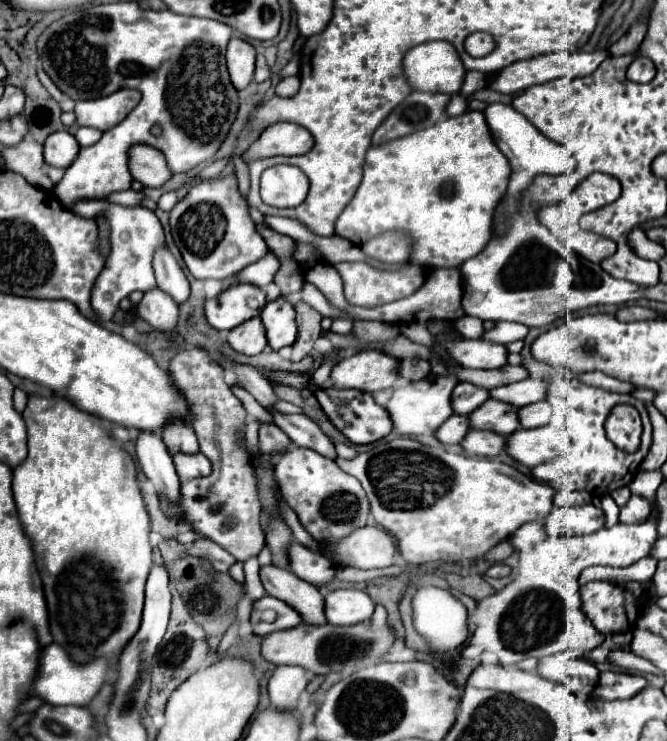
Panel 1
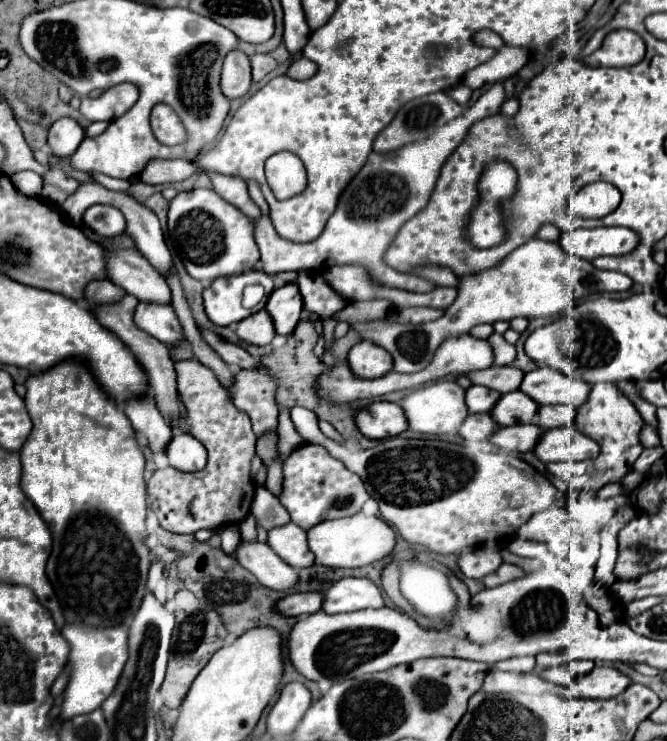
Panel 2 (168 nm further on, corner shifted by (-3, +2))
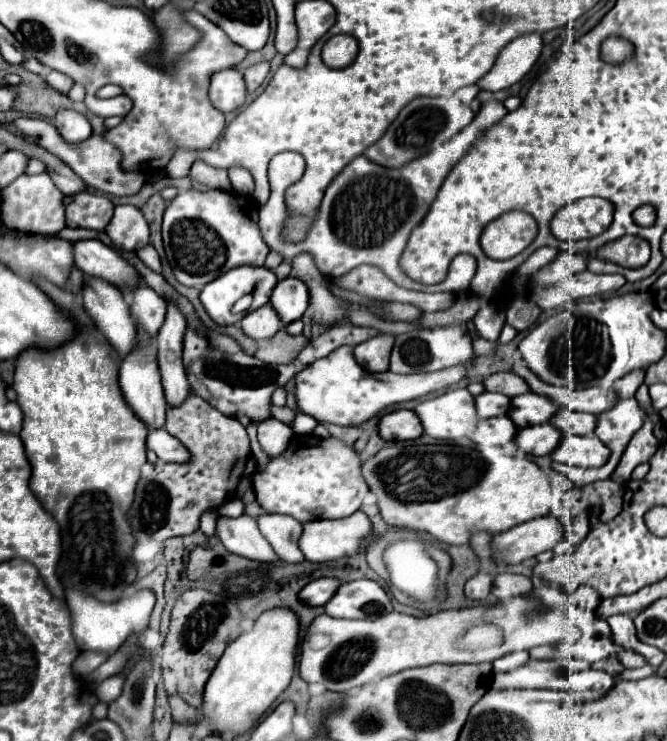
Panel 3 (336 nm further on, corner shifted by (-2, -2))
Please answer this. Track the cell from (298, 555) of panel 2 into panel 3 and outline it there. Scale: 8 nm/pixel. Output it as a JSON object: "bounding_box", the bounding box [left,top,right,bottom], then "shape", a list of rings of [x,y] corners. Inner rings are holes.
{"bounding_box":[257,513,305,563],"shape":[[[275,513],[275,515],[259,515],[257,525],[263,537],[271,543],[273,551],[285,563],[301,563],[305,559],[297,545],[303,531],[299,521],[295,521],[293,517]]]}

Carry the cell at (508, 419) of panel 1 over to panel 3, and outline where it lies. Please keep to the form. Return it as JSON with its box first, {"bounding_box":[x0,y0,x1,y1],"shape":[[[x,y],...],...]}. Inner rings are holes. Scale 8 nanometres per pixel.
{"bounding_box":[507,393,559,427],"shape":[[[523,393],[519,397],[511,399],[507,417],[519,427],[527,427],[527,425],[539,425],[549,421],[551,413],[555,413],[555,409],[559,409],[555,403],[551,403],[547,397],[537,395],[537,393]]]}

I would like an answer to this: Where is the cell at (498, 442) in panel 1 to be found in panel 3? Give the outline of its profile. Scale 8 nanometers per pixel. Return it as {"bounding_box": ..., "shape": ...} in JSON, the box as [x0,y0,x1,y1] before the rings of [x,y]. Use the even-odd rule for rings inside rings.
{"bounding_box":[515,425,561,455],"shape":[[[533,425],[533,427],[523,427],[515,435],[515,445],[527,455],[549,455],[561,441],[559,429],[551,429],[551,425]]]}

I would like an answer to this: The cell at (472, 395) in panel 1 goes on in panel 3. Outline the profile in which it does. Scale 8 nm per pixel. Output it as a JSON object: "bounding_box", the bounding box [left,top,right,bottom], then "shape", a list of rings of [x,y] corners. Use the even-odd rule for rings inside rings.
{"bounding_box":[475,391,511,419],"shape":[[[483,391],[481,395],[475,397],[475,407],[477,407],[477,415],[481,419],[487,417],[499,417],[507,413],[507,405],[511,399],[507,399],[503,393],[491,393],[491,391]]]}

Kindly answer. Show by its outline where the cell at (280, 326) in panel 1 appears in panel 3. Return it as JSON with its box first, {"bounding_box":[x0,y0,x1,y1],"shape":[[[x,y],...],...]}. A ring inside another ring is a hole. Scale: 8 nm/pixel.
{"bounding_box":[271,277,309,325],"shape":[[[287,277],[275,285],[273,295],[271,295],[271,305],[279,313],[279,319],[285,325],[289,325],[301,319],[309,305],[307,287],[299,279]]]}

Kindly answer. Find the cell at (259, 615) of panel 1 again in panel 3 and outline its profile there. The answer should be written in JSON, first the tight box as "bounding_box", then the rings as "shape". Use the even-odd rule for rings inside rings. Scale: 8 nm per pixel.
{"bounding_box":[299,581,339,607],"shape":[[[311,581],[311,585],[305,585],[299,593],[299,599],[307,607],[323,607],[339,587],[339,581]]]}

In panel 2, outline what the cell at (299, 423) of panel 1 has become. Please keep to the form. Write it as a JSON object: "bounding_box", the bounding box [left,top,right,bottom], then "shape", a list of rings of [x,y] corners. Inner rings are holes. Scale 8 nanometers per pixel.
{"bounding_box":[134,301,184,345],"shape":[[[140,301],[136,305],[134,323],[138,329],[146,331],[148,335],[160,339],[166,345],[184,343],[182,327],[172,305],[154,305],[154,303]]]}

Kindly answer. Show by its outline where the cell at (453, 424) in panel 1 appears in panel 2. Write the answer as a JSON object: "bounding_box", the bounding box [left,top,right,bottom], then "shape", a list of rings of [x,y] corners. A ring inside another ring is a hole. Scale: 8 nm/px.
{"bounding_box":[460,413,496,441],"shape":[[[490,413],[468,415],[464,425],[460,427],[460,435],[468,441],[486,441],[496,431],[496,421],[492,421]]]}

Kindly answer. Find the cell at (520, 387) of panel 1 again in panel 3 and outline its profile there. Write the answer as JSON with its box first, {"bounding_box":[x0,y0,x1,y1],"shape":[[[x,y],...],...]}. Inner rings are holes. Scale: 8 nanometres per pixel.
{"bounding_box":[515,365,617,413],"shape":[[[515,365],[515,373],[527,381],[533,393],[545,395],[551,401],[555,401],[559,407],[573,409],[573,411],[585,411],[585,413],[601,413],[603,409],[609,409],[617,397],[611,389],[567,389],[567,387],[555,387],[541,381],[529,367]]]}

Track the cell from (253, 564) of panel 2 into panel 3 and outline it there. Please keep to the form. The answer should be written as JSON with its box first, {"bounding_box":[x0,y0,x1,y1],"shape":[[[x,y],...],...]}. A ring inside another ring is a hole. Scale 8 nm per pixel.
{"bounding_box":[217,515,281,563],"shape":[[[241,515],[237,519],[219,517],[217,519],[217,535],[227,551],[259,561],[259,563],[279,563],[281,559],[271,549],[267,539],[259,533],[257,521],[249,515]]]}

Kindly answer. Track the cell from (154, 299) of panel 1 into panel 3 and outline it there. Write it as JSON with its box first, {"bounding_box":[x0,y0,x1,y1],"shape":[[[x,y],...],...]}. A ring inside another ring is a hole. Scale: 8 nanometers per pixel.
{"bounding_box":[75,239,143,293],"shape":[[[99,239],[75,241],[75,263],[85,275],[99,277],[123,293],[133,293],[143,285],[137,267]]]}

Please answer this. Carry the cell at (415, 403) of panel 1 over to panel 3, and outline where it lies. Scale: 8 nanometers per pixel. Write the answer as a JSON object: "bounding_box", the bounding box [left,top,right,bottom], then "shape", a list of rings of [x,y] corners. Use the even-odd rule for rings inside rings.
{"bounding_box":[415,383,485,439],"shape":[[[469,383],[467,389],[447,391],[425,399],[415,407],[425,435],[433,439],[459,439],[475,429],[479,417],[475,413],[473,395],[479,395],[485,389],[481,383]]]}

